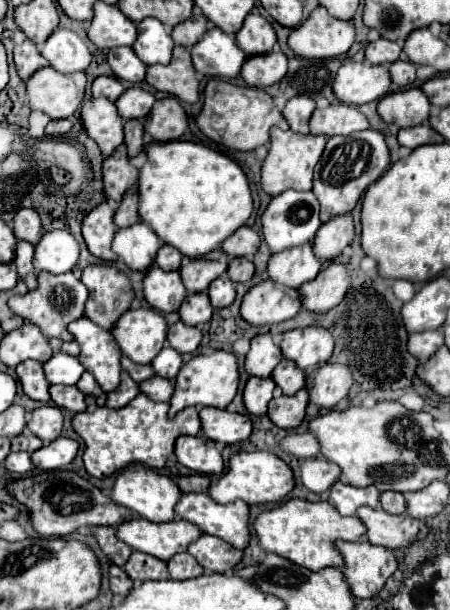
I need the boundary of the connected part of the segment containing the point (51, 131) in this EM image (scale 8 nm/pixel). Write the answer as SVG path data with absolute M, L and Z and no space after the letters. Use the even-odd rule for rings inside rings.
M57 119L57 121L49 121L45 133L49 137L53 137L53 135L65 135L65 133L71 131L71 127L73 127L73 123L69 119Z

